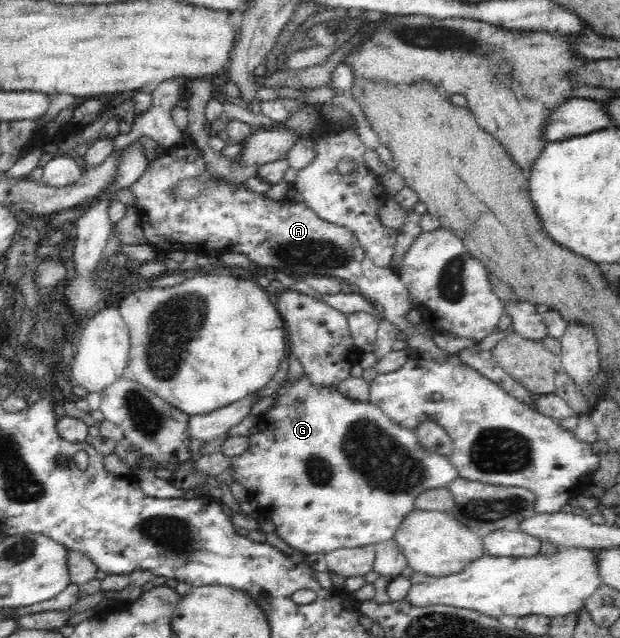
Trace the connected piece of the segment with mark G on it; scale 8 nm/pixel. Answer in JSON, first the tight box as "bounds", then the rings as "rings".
{"bounds":[230,374,460,555],"rings":[[[305,374],[301,375],[299,380],[291,382],[291,384],[286,384],[287,382],[288,380],[285,380],[275,390],[277,398],[275,398],[273,406],[268,411],[260,414],[259,422],[250,429],[250,434],[248,435],[250,438],[249,448],[246,448],[241,456],[231,457],[230,467],[232,475],[230,477],[239,482],[241,486],[245,486],[249,492],[255,492],[255,498],[259,494],[261,496],[271,496],[269,518],[271,518],[271,522],[275,525],[274,532],[293,549],[307,554],[322,552],[326,555],[339,548],[357,548],[393,539],[398,526],[403,522],[405,516],[414,509],[413,504],[419,494],[433,488],[445,488],[451,481],[460,478],[457,469],[448,460],[448,456],[427,451],[423,445],[419,444],[416,429],[403,428],[393,423],[375,405],[365,401],[346,398],[336,386],[315,386]]]}

